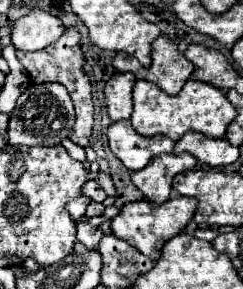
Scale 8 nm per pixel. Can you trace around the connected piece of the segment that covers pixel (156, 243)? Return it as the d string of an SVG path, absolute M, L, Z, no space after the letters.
M174 197L162 205L152 205L150 201L134 201L134 203L126 203L120 209L120 213L110 221L110 227L116 237L128 241L140 253L144 253L146 257L156 261L160 257L162 245L170 237L182 233L182 229L188 225L188 221L194 215L194 209L196 209L194 197Z

